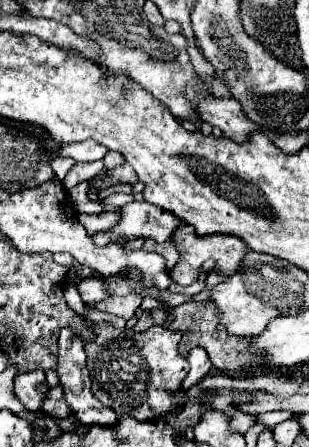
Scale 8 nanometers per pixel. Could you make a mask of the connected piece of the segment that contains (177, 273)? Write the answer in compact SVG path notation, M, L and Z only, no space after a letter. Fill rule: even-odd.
M181 224L181 226L177 228L177 232L171 236L171 240L175 242L175 246L177 246L179 254L181 254L181 260L179 260L177 266L171 270L171 276L173 276L175 282L181 284L181 286L193 284L193 282L199 278L199 274L201 274L203 262L209 260L209 258L217 262L217 268L219 268L223 274L233 276L233 274L237 272L237 268L239 268L239 262L241 262L243 256L247 254L247 246L245 246L245 242L243 242L241 238L237 238L237 236L227 236L227 234L225 234L225 236L223 236L223 234L199 236L199 234L195 234L195 228L193 228L191 224Z

